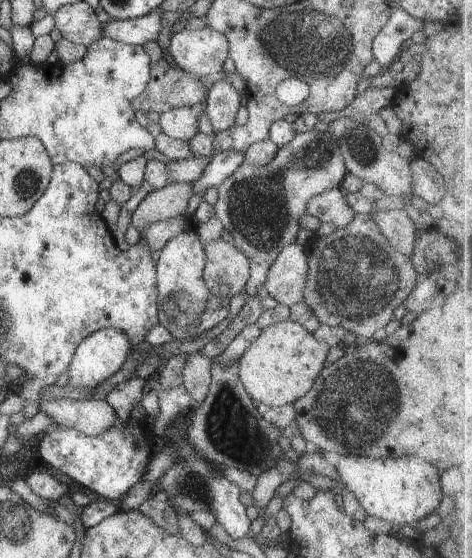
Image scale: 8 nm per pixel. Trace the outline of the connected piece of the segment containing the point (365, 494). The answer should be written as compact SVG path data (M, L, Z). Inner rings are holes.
M347 454L339 458L336 470L339 480L355 495L365 513L393 523L395 529L413 525L426 515L443 510L440 471L417 456L374 458Z

